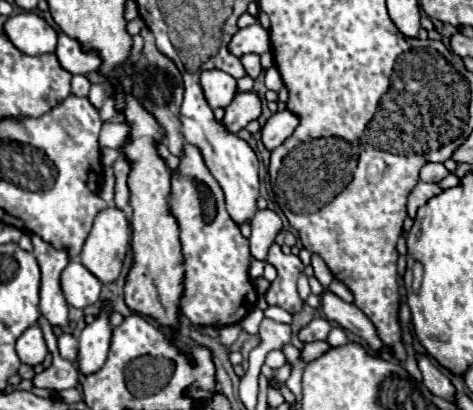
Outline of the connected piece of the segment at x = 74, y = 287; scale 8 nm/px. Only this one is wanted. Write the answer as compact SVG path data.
M72 259L60 275L60 287L68 305L84 309L98 301L102 283L80 263L80 259Z

